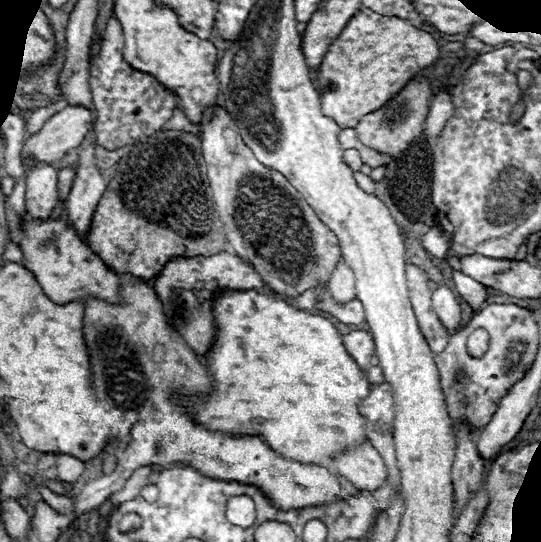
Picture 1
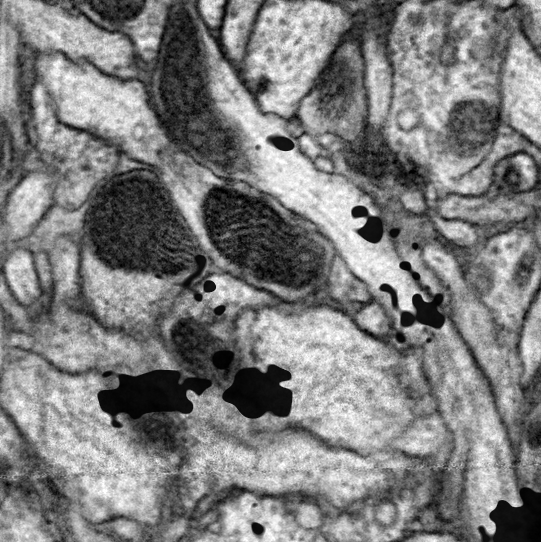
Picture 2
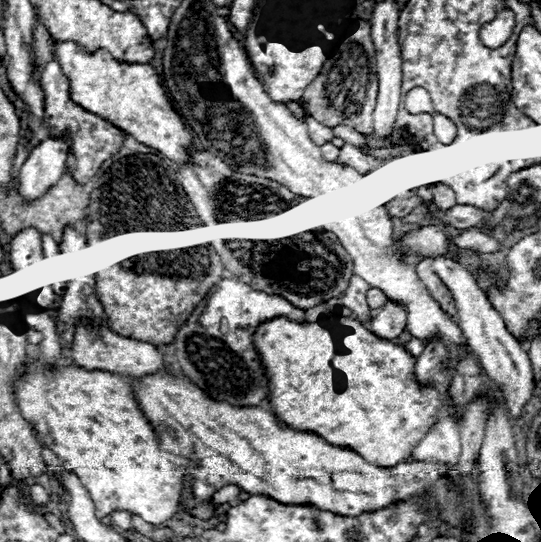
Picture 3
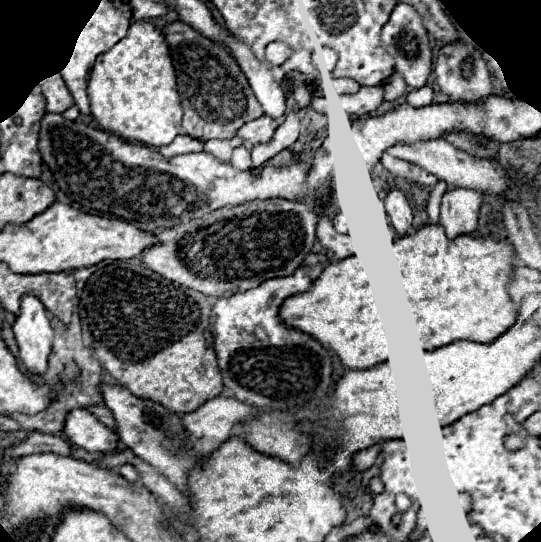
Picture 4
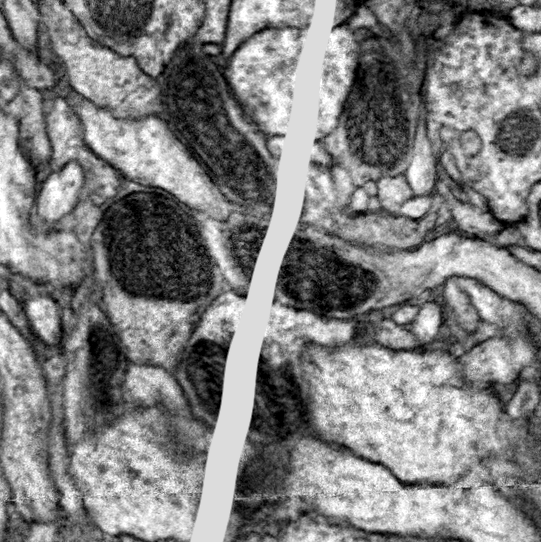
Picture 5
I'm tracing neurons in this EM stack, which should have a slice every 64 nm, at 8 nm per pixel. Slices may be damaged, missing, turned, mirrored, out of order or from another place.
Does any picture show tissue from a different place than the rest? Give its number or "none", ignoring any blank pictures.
none

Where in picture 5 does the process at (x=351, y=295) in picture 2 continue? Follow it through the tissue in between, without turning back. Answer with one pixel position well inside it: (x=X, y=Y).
(x=406, y=315)

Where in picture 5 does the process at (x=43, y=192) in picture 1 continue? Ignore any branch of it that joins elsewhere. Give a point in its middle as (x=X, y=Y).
(x=44, y=312)

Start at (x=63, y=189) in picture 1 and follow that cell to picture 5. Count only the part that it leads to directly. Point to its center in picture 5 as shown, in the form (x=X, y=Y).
(x=68, y=319)

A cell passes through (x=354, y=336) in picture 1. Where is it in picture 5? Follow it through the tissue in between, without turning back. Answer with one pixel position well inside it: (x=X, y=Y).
(x=431, y=318)

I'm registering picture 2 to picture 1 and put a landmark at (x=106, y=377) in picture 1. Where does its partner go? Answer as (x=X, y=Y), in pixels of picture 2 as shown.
(x=139, y=428)

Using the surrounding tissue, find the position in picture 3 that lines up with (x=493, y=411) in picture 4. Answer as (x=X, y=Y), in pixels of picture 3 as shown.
(x=332, y=524)

